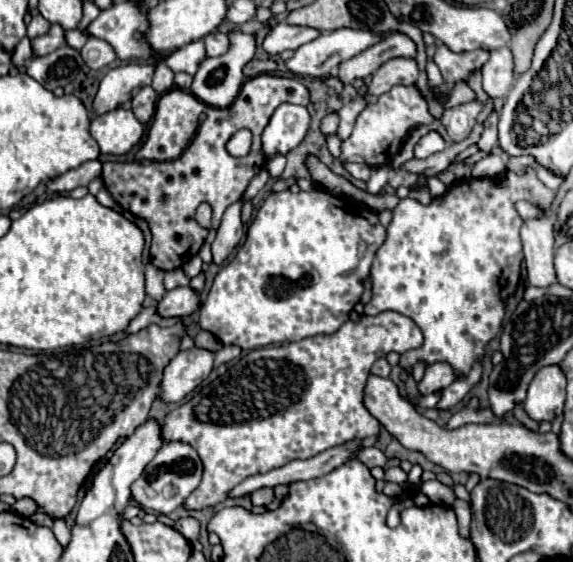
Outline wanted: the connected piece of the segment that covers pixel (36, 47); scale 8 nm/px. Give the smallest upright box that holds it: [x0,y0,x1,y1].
[31,26,65,58]

